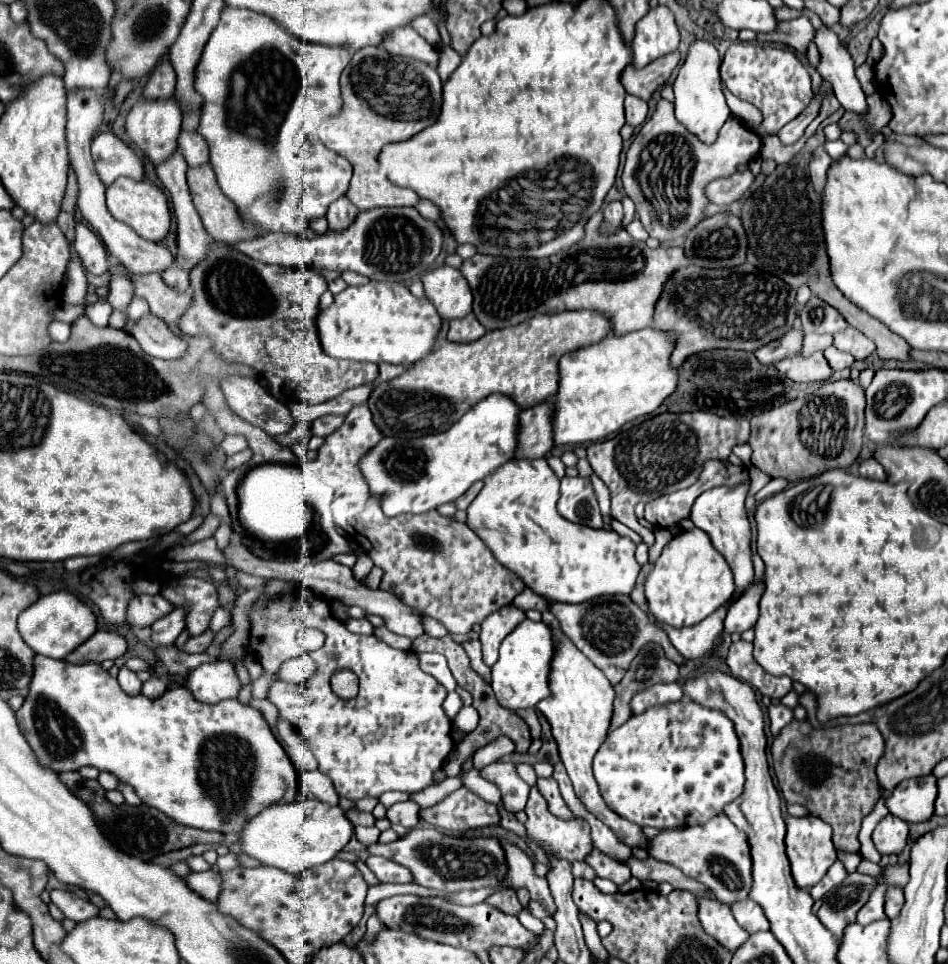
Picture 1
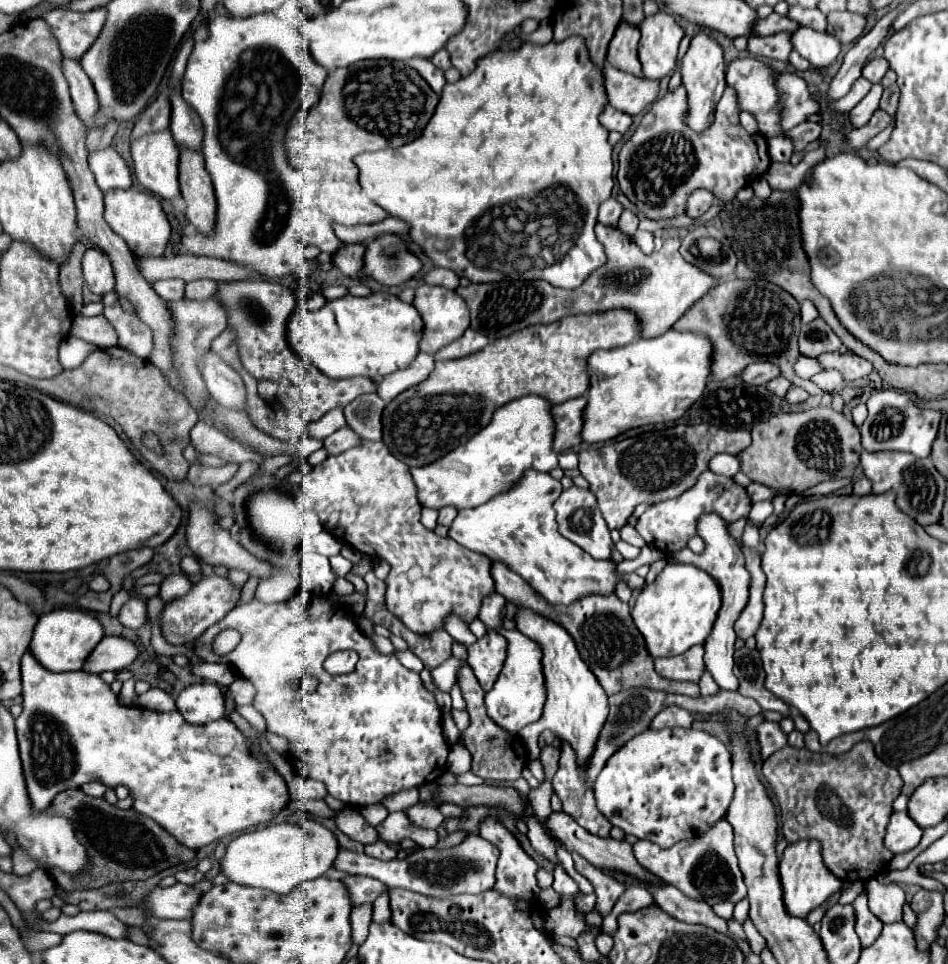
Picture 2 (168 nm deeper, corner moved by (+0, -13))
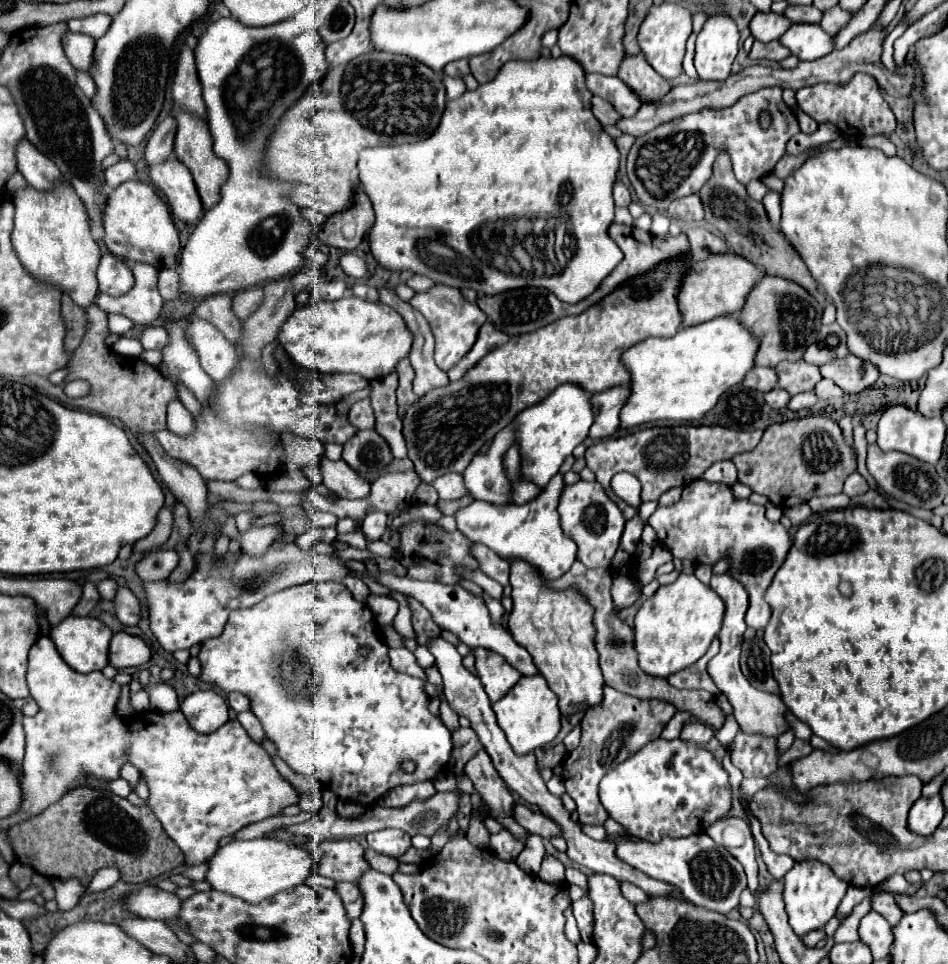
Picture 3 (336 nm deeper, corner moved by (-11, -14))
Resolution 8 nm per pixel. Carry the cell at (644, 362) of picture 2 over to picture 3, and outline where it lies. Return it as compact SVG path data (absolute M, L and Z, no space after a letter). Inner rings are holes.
M736 316L686 326L672 338L646 338L622 356L632 372L632 396L620 412L620 426L632 428L652 420L700 420L728 388L740 384L754 368L758 348L760 340Z

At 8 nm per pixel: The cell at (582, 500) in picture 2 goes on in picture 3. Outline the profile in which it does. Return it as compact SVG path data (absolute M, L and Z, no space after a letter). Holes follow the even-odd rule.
M578 480L576 484L564 486L560 494L560 504L558 504L558 514L560 514L560 524L564 528L564 534L570 536L576 546L578 546L578 560L586 568L608 568L610 560L614 558L618 546L620 546L620 536L624 530L624 516L616 502L612 502L600 482L586 482Z

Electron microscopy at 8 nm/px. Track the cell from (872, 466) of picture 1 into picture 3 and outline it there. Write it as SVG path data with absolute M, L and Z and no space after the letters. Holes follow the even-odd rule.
M858 472L850 474L848 480L844 482L844 494L848 494L850 498L856 498L856 496L864 494L866 490L868 490L868 484L866 484L866 480Z

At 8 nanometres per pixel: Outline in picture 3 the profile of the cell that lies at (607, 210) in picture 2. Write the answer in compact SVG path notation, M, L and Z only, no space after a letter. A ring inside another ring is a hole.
M616 180L616 184L614 184L614 202L616 202L616 206L628 206L630 204L630 192L622 180Z

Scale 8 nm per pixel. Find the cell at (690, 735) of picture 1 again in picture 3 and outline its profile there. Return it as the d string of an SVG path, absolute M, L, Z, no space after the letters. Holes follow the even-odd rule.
M652 740L648 748L636 752L632 760L624 760L624 764L618 764L600 782L600 802L604 804L608 816L614 818L626 832L648 842L660 842L664 836L680 838L704 832L714 820L722 818L730 810L730 800L732 790L726 770L706 748L684 740Z

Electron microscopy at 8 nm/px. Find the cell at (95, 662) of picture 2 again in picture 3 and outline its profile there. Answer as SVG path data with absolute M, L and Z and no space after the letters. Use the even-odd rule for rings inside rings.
M116 632L110 642L110 664L114 668L142 666L150 660L150 648L142 638L130 636L126 632Z

